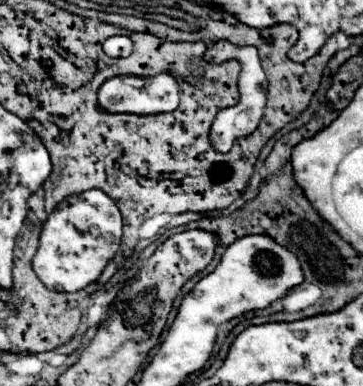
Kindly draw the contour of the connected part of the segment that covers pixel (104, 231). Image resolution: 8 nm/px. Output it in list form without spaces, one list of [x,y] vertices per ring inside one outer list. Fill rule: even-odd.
[[[90,189],[76,197],[68,197],[56,205],[42,225],[40,247],[32,260],[32,268],[40,281],[52,291],[80,291],[100,277],[106,263],[119,250],[122,228],[121,213],[106,193]]]

